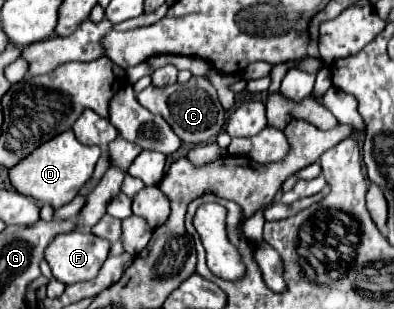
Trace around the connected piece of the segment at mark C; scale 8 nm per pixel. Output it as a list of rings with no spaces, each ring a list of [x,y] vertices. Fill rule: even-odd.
[[[191,77],[187,83],[175,83],[163,89],[151,85],[137,95],[137,101],[151,113],[161,115],[183,143],[207,143],[213,135],[221,133],[225,125],[225,109],[221,107],[213,85],[205,77]]]

